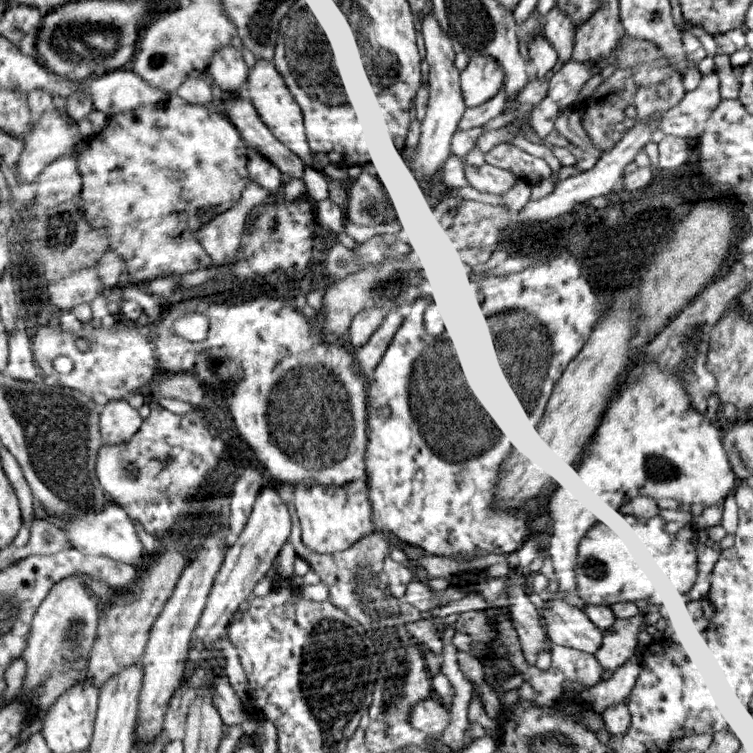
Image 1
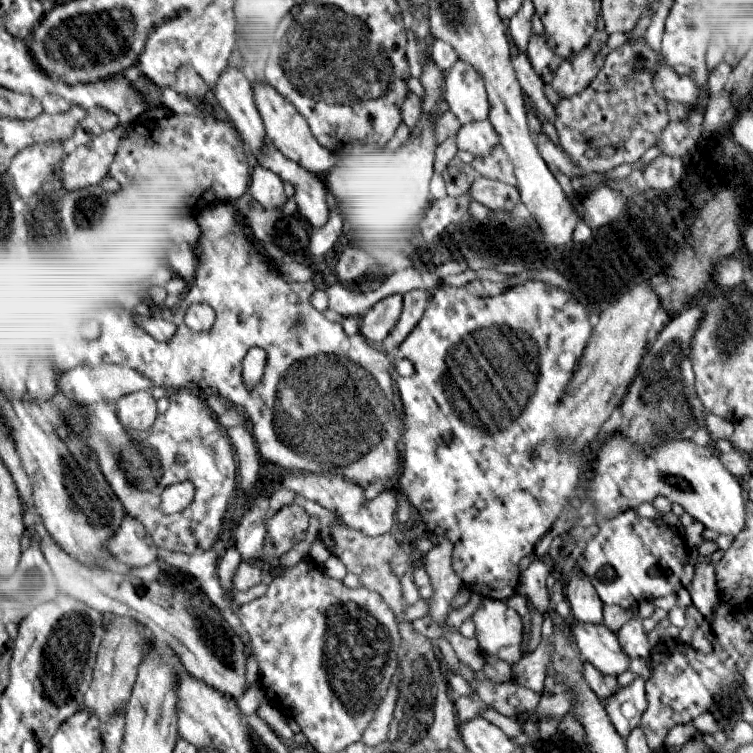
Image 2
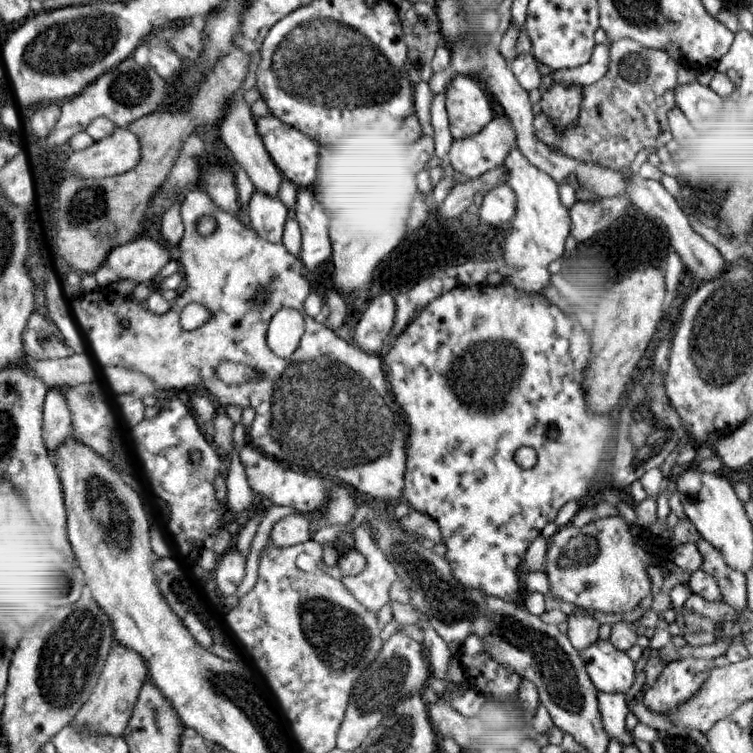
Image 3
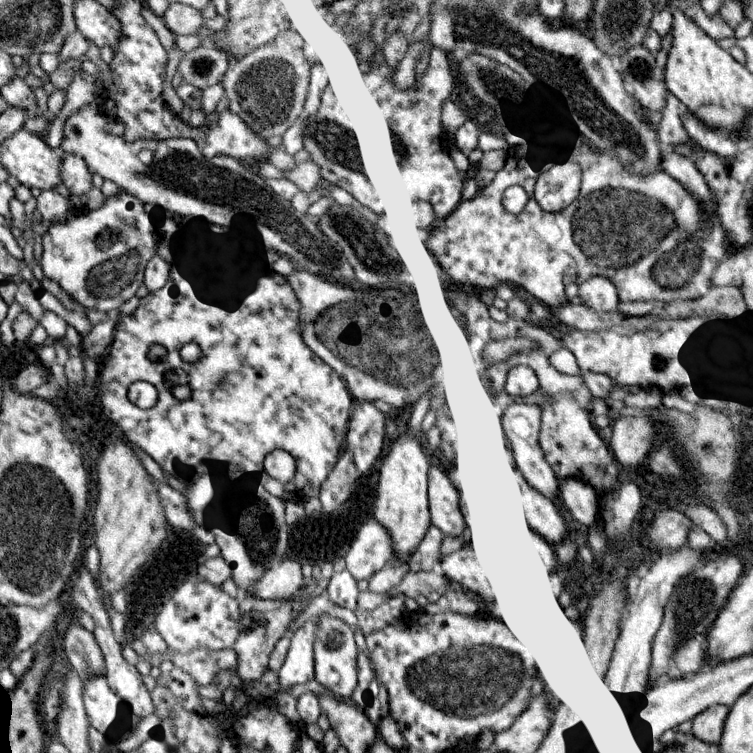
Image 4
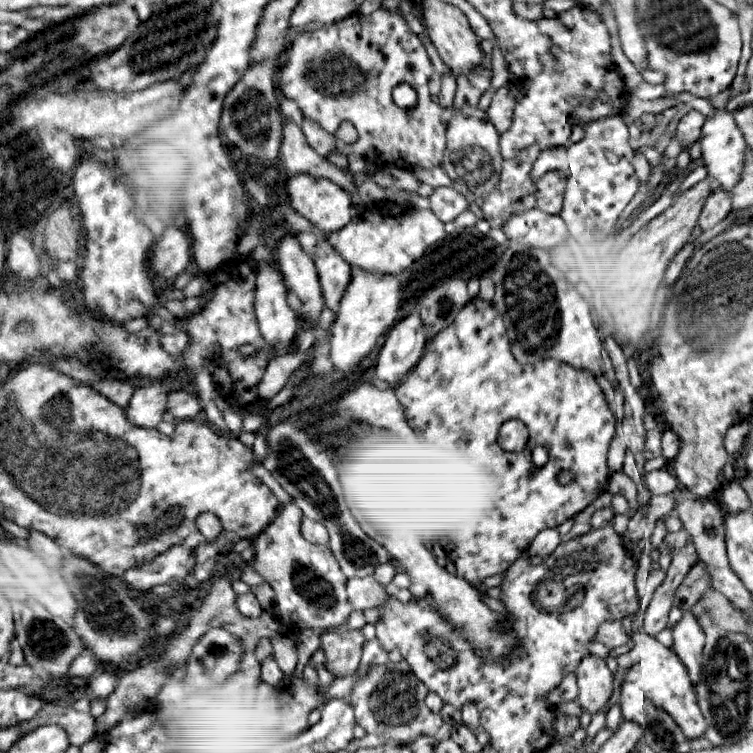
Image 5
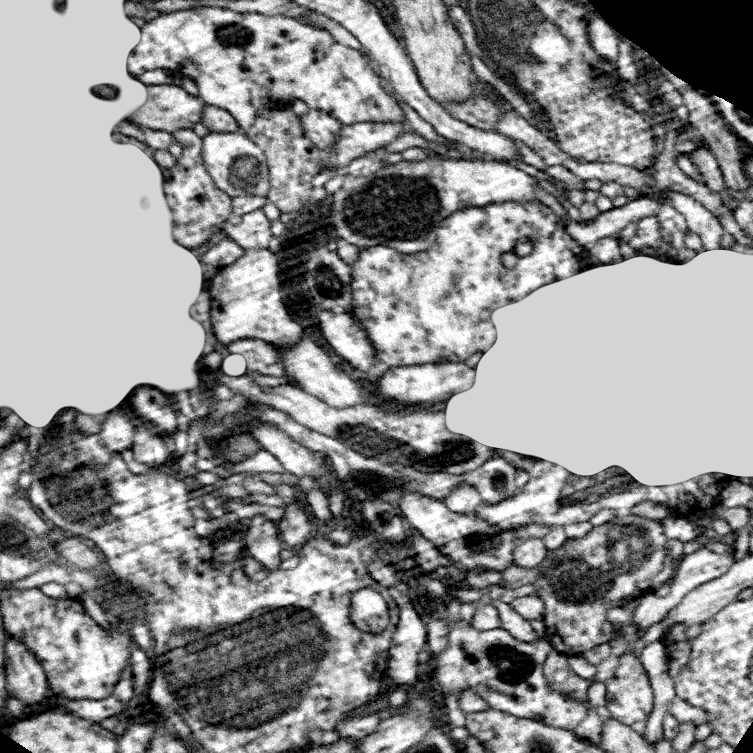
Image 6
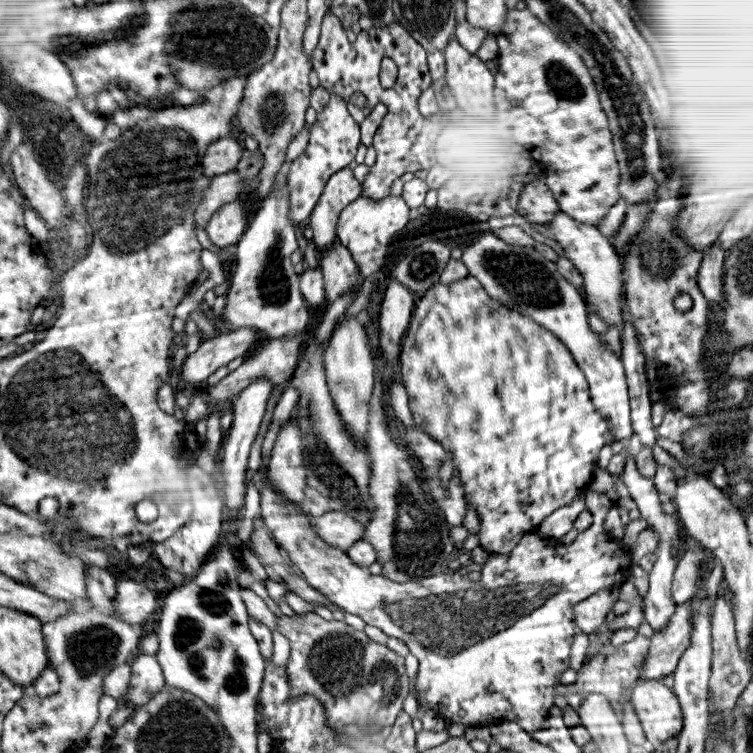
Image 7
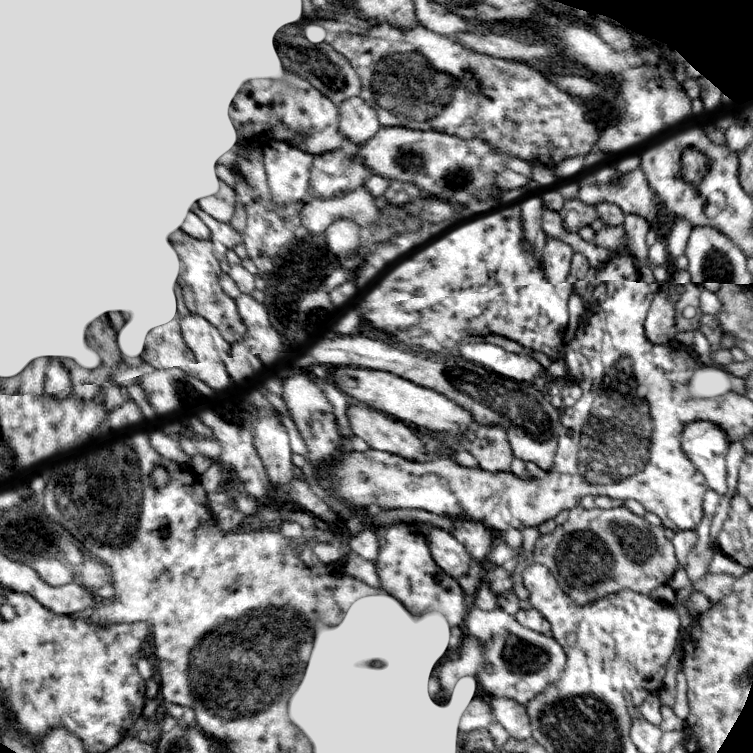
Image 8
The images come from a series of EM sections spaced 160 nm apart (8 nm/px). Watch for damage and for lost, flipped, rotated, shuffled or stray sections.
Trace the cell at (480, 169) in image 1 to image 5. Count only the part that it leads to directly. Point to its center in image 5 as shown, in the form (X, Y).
(534, 228)

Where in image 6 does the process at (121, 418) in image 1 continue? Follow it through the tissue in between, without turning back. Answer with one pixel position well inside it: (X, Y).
(263, 543)

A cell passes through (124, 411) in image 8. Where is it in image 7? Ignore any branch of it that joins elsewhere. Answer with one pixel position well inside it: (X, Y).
(223, 156)

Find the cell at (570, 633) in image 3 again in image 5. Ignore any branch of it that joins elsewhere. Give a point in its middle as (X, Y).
(595, 681)

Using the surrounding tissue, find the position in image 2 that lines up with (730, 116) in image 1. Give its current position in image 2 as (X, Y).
(715, 139)

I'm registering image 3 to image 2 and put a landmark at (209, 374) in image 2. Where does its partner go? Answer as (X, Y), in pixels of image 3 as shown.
(196, 380)

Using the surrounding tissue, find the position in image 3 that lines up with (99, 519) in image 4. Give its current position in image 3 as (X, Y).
(662, 316)

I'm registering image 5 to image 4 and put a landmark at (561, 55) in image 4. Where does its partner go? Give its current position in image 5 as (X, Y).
(118, 652)

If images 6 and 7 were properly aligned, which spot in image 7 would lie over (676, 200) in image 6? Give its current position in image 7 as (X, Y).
(678, 526)

